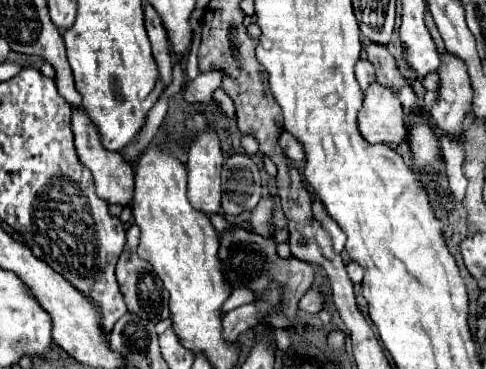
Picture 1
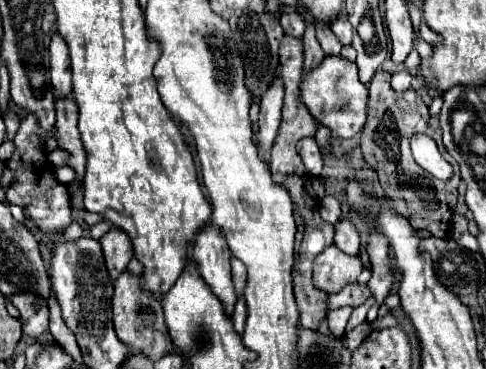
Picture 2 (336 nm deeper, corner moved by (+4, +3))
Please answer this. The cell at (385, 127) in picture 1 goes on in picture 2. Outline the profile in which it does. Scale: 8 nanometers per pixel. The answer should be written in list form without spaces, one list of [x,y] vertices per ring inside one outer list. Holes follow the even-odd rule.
[[[326,55],[320,67],[312,67],[312,71],[302,77],[298,101],[320,125],[328,127],[336,139],[350,139],[358,135],[366,123],[368,87],[360,83],[356,63],[342,59],[340,55]]]

